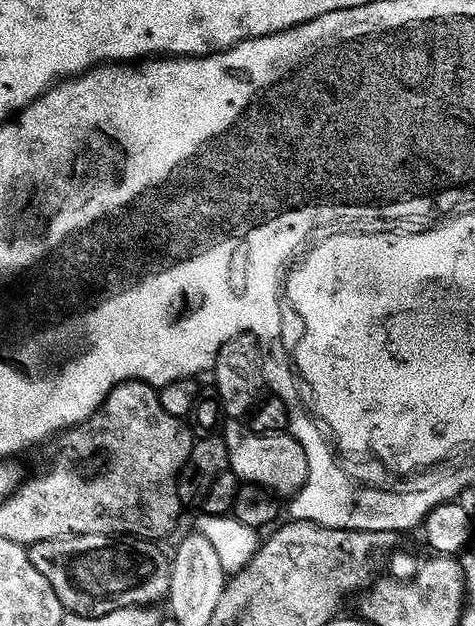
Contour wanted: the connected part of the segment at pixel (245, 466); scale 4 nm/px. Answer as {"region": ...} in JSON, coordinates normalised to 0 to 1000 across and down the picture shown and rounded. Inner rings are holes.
{"region":[[[476,669],[465,695],[480,722],[482,749],[509,768],[533,770],[587,792],[615,792],[655,754],[638,712],[606,690],[545,693],[505,669]]]}

